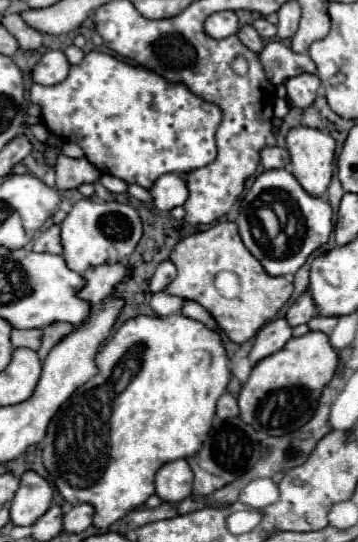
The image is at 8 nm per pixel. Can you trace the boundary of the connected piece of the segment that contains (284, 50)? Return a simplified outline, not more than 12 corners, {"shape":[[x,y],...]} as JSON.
{"shape":[[280,41],[260,51],[266,77],[280,85],[300,73],[316,73],[308,55]]}

